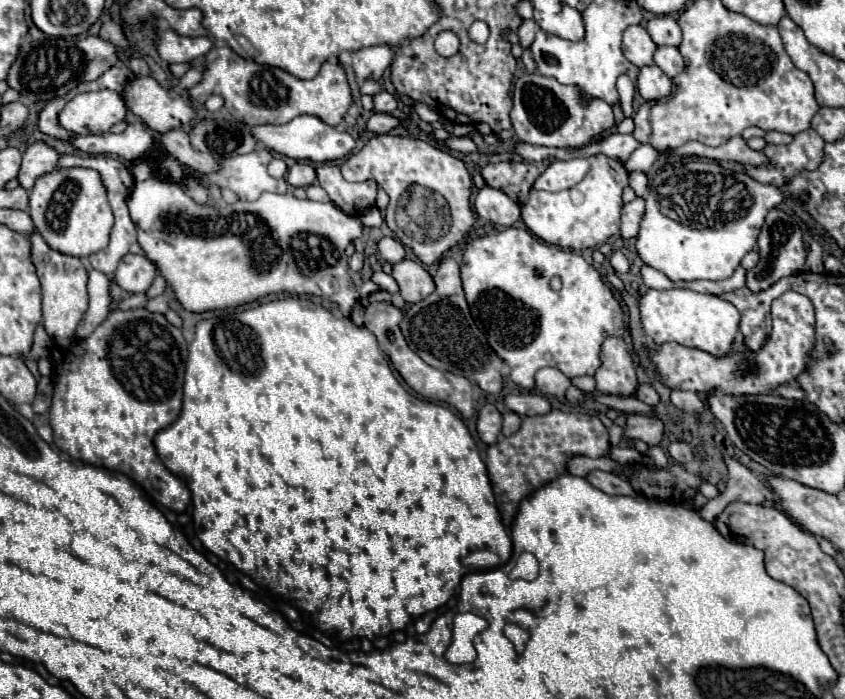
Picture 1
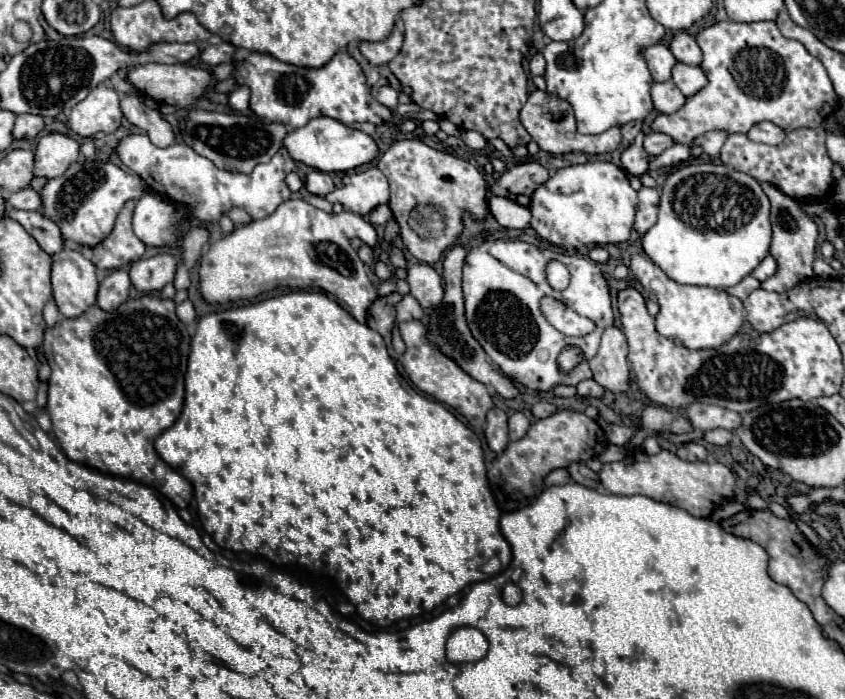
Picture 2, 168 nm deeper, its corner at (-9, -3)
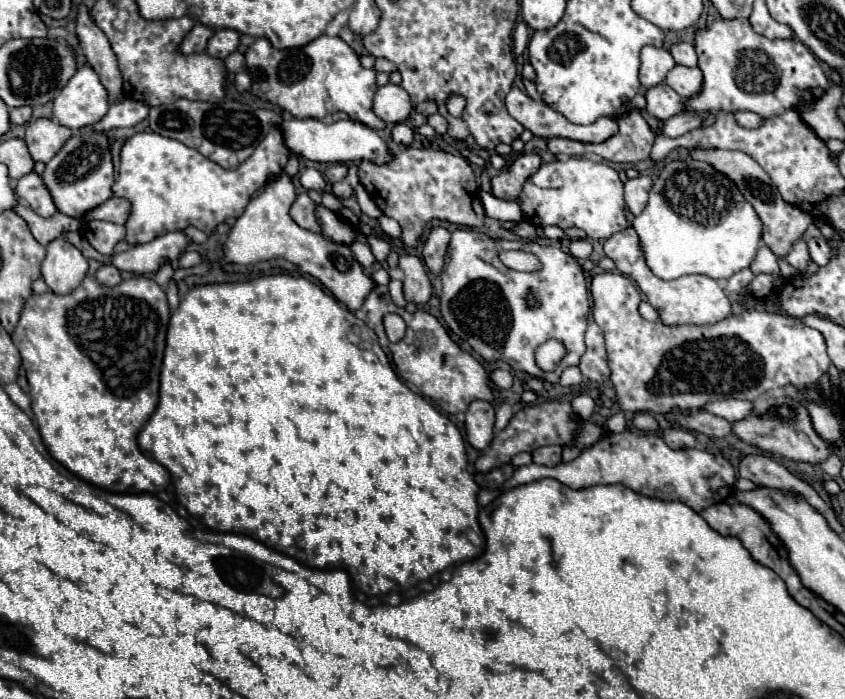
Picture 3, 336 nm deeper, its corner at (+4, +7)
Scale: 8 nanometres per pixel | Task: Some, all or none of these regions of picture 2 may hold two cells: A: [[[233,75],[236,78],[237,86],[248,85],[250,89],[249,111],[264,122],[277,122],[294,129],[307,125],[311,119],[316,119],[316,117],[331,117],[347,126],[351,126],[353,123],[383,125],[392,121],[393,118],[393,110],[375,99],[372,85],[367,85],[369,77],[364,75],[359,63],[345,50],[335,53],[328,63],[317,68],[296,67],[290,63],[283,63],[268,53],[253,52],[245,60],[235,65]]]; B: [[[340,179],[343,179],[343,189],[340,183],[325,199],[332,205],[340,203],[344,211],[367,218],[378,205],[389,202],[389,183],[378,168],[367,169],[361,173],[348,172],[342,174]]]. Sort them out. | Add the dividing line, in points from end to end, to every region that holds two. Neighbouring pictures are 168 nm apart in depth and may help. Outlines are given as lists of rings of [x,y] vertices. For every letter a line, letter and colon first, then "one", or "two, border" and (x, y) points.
A: one
B: one

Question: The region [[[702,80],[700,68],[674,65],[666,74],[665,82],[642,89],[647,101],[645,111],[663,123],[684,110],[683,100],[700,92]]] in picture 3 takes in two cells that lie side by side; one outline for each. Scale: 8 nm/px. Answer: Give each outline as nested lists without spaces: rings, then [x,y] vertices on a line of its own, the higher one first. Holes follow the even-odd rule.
[[[674,65],[666,74],[665,82],[672,87],[683,100],[696,95],[702,87],[703,75],[698,67]]]
[[[666,82],[643,88],[641,92],[647,101],[645,111],[662,123],[684,110],[683,97],[680,97]]]

